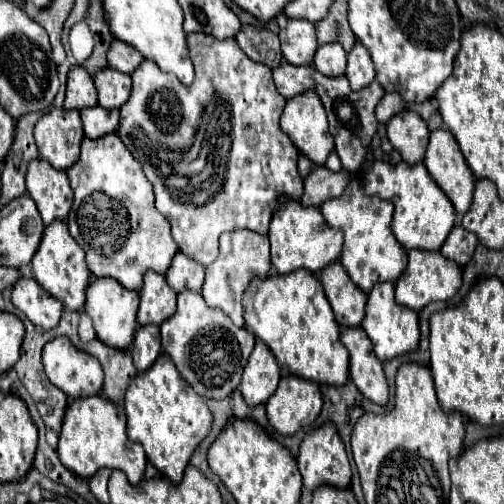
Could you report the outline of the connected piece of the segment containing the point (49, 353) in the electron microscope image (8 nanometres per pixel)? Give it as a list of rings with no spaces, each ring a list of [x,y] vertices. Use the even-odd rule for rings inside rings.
[[[57,337],[45,345],[43,365],[49,381],[71,399],[101,393],[103,369],[99,361],[79,351],[67,337]]]

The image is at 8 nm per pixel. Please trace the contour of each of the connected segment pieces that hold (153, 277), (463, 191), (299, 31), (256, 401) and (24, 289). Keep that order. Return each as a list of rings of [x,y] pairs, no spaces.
[[[147,271],[143,289],[139,291],[141,305],[137,311],[139,325],[161,325],[167,317],[171,317],[177,309],[177,293],[167,285],[165,277]]]
[[[445,129],[431,131],[423,163],[431,173],[431,177],[437,181],[437,185],[451,199],[457,217],[461,217],[471,207],[471,197],[475,191],[475,175],[465,163],[465,157],[459,151],[455,137]]]
[[[287,19],[287,25],[279,31],[283,57],[291,65],[311,65],[317,51],[315,25],[307,19]]]
[[[257,341],[243,369],[243,377],[239,385],[243,399],[251,407],[265,403],[277,389],[279,379],[281,379],[281,369],[275,361],[275,355],[267,349],[267,345],[263,345],[263,341]]]
[[[21,277],[13,285],[11,293],[13,305],[25,313],[25,317],[39,329],[47,331],[59,325],[61,313],[63,313],[63,303],[51,297],[35,279]]]

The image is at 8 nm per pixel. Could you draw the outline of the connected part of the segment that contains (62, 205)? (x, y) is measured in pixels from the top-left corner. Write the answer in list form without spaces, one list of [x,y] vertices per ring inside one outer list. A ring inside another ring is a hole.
[[[31,161],[27,169],[27,195],[33,197],[45,225],[65,221],[71,209],[73,191],[67,173],[51,167],[47,161]]]

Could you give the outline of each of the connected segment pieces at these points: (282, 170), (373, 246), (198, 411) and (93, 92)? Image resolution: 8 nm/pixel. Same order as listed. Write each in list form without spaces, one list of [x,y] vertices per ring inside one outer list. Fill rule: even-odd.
[[[189,33],[187,43],[191,61],[195,65],[193,83],[183,85],[175,75],[163,73],[153,61],[145,59],[131,75],[133,93],[131,99],[121,107],[121,121],[117,131],[123,145],[141,163],[145,177],[153,183],[155,207],[169,219],[171,235],[181,253],[207,267],[217,257],[217,243],[221,233],[251,229],[255,233],[267,235],[269,221],[279,207],[279,197],[283,195],[297,201],[303,195],[303,179],[297,173],[299,151],[279,127],[285,97],[277,93],[271,69],[243,55],[235,39],[219,41],[205,33]],[[201,131],[207,133],[209,143],[209,155],[203,171],[195,175],[175,173],[173,155],[185,155]]]
[[[353,173],[349,179],[347,193],[343,193],[343,197],[333,197],[331,201],[325,201],[319,209],[331,227],[339,227],[345,233],[341,265],[349,273],[351,281],[359,289],[369,293],[373,285],[379,281],[399,279],[399,273],[407,267],[407,251],[399,245],[399,241],[391,231],[391,217],[393,217],[391,201],[367,195],[363,191],[363,181],[359,177],[361,177],[359,173]]]
[[[165,353],[145,371],[131,381],[125,393],[127,435],[131,441],[141,443],[147,459],[173,483],[179,483],[195,447],[209,435],[213,415],[207,401],[199,397],[187,381],[177,373],[175,363]]]
[[[75,65],[69,71],[67,79],[67,97],[65,97],[65,109],[85,109],[97,105],[97,89],[93,85],[91,75],[81,67]]]

